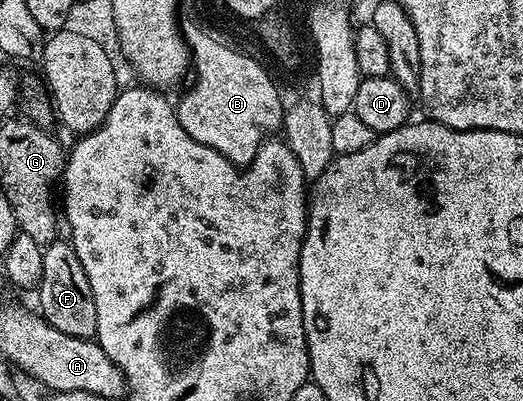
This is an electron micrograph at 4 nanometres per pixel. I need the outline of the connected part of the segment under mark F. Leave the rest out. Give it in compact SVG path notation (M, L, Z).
M57 239L52 244L44 246L42 279L38 296L40 296L38 312L44 320L50 323L50 327L62 331L62 335L74 335L78 339L95 338L98 327L98 311L94 308L94 291L90 291L90 279L86 279L86 271L82 271L82 263L78 263L78 255L67 240Z

